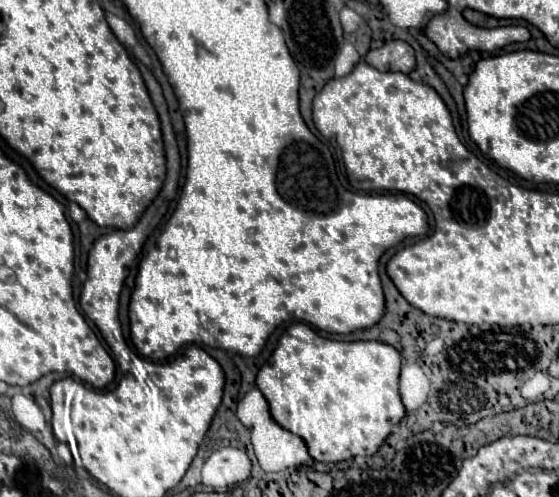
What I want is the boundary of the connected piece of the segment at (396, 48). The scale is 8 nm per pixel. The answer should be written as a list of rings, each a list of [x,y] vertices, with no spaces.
[[[393,40],[383,44],[381,48],[369,50],[365,56],[365,62],[381,72],[393,70],[393,72],[409,74],[415,68],[415,54],[407,42]]]

